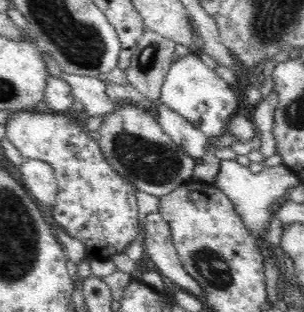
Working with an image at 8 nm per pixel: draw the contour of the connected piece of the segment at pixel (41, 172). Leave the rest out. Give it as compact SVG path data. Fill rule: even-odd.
M25 160L19 168L27 193L39 203L53 206L56 201L57 184L53 168L41 160Z

